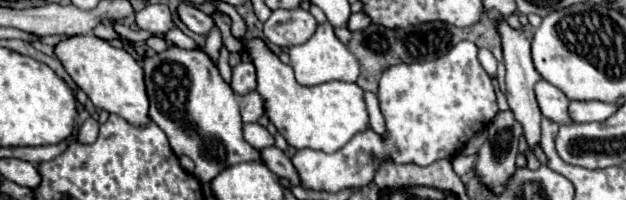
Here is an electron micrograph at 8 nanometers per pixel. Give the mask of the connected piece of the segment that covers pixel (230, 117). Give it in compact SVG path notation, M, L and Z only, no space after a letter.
M168 46L164 54L148 56L142 62L142 68L144 68L144 78L146 78L148 98L150 98L150 118L154 120L154 124L158 124L166 132L176 156L186 154L192 158L192 162L196 164L194 176L202 184L210 184L224 168L240 164L240 162L264 164L260 150L252 148L242 136L244 122L240 120L240 106L238 106L236 94L222 80L218 68L214 66L214 62L208 58L204 50L182 50L178 46Z

